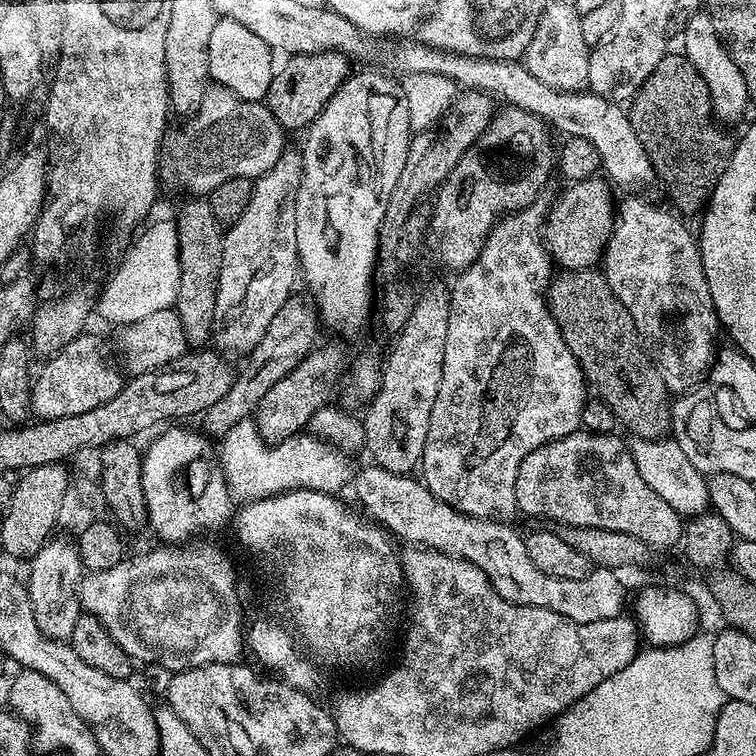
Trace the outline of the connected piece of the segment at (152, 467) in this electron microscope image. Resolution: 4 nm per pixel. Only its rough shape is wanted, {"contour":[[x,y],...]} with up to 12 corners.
{"contour":[[165,427],[142,452],[147,527],[168,546],[234,505],[213,441]]}

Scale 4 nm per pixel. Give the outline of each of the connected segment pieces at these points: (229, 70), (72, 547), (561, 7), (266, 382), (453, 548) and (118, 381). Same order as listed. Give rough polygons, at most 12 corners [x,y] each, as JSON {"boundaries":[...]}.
{"boundaries":[[[217,19],[208,75],[263,101],[273,50],[239,22]],[[59,534],[31,557],[34,618],[71,641],[86,569]],[[549,2],[522,63],[554,90],[583,93],[590,45],[571,3]],[[293,294],[203,413],[222,438],[317,347],[315,303]],[[367,467],[350,488],[405,545],[456,556],[506,602],[579,624],[625,611],[615,571],[542,574],[511,523]],[[76,336],[43,361],[30,412],[86,414],[122,390],[125,373],[99,338]]]}

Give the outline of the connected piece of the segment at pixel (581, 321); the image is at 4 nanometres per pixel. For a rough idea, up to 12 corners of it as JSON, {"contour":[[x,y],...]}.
{"contour":[[561,271],[546,303],[584,379],[633,437],[670,393],[603,271]]}

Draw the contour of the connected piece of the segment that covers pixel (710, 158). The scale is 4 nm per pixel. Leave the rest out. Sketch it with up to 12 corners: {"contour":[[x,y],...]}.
{"contour":[[669,51],[627,114],[685,217],[734,140],[694,66]]}

